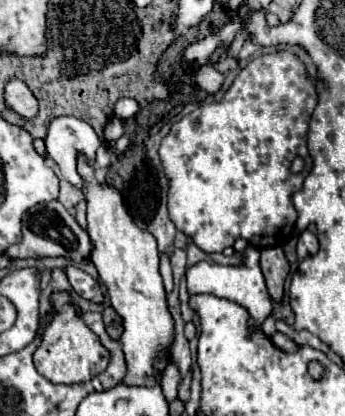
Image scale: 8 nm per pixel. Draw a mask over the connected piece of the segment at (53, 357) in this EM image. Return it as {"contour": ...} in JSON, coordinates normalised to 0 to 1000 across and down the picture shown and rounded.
{"contour":[[[197,702],[151,707],[151,745],[157,764],[133,784],[122,822],[99,846],[99,880],[110,885],[110,894],[157,923],[232,923],[301,894],[319,870],[319,851],[290,827],[284,808],[238,774],[232,750],[203,731]]]}

